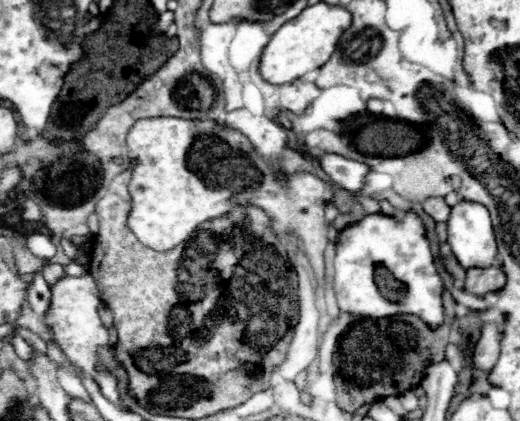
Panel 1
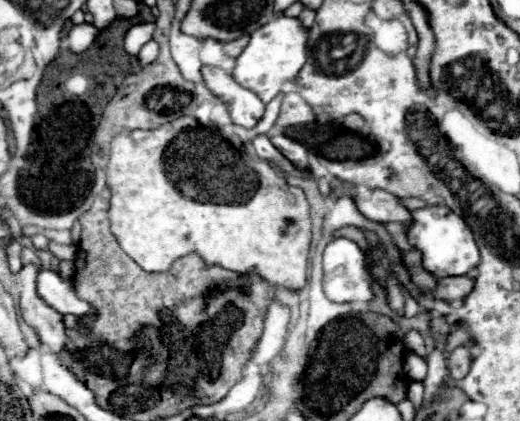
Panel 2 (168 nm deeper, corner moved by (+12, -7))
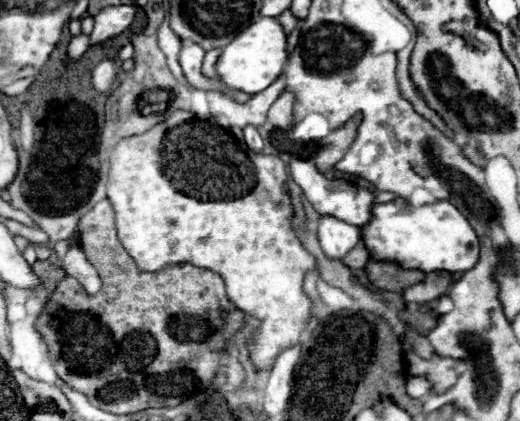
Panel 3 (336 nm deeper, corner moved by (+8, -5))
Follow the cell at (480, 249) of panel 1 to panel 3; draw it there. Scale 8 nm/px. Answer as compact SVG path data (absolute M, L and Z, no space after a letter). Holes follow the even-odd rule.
M398 199L374 205L370 221L362 225L362 241L374 261L392 261L404 269L420 269L424 273L460 273L472 269L478 261L478 237L468 219L450 201L412 207Z

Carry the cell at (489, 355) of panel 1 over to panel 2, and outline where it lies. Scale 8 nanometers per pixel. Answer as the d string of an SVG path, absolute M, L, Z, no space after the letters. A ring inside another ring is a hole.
M460 345L456 347L450 357L448 357L448 369L450 369L450 375L452 379L460 381L464 379L464 375L468 375L470 371L470 365L472 365L472 353L470 353L470 345Z

